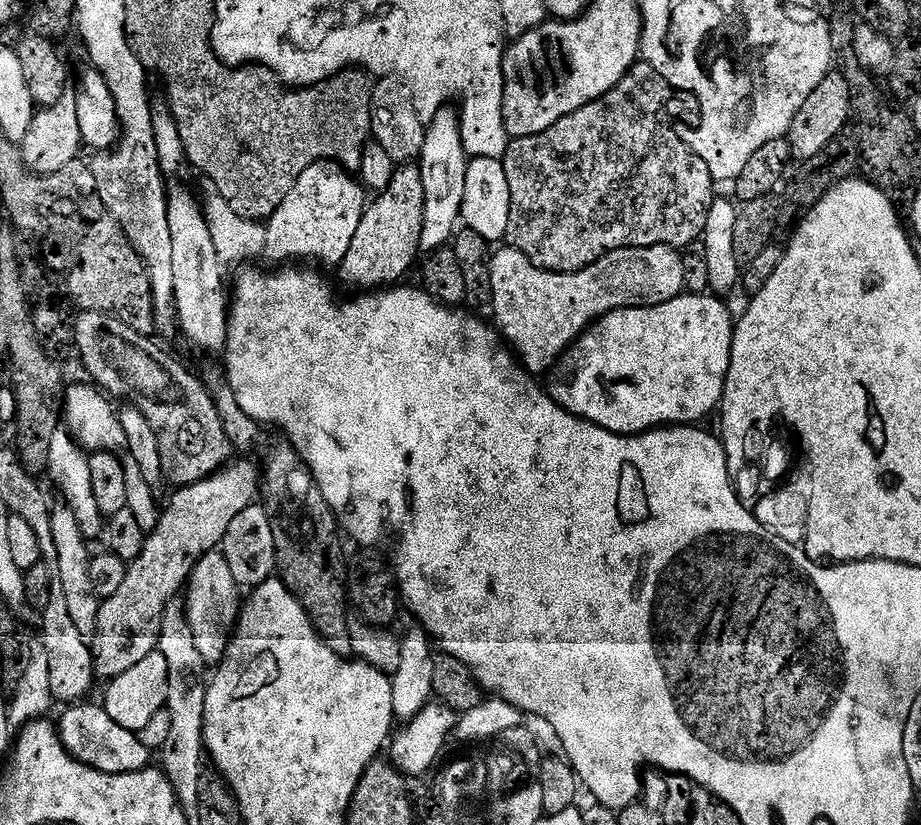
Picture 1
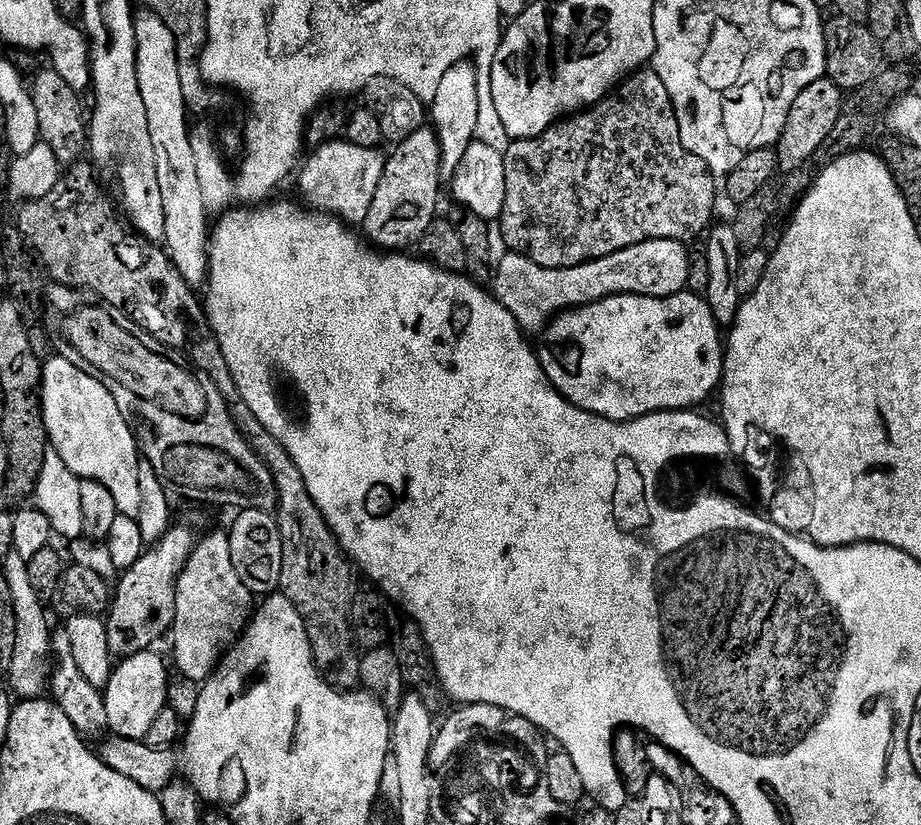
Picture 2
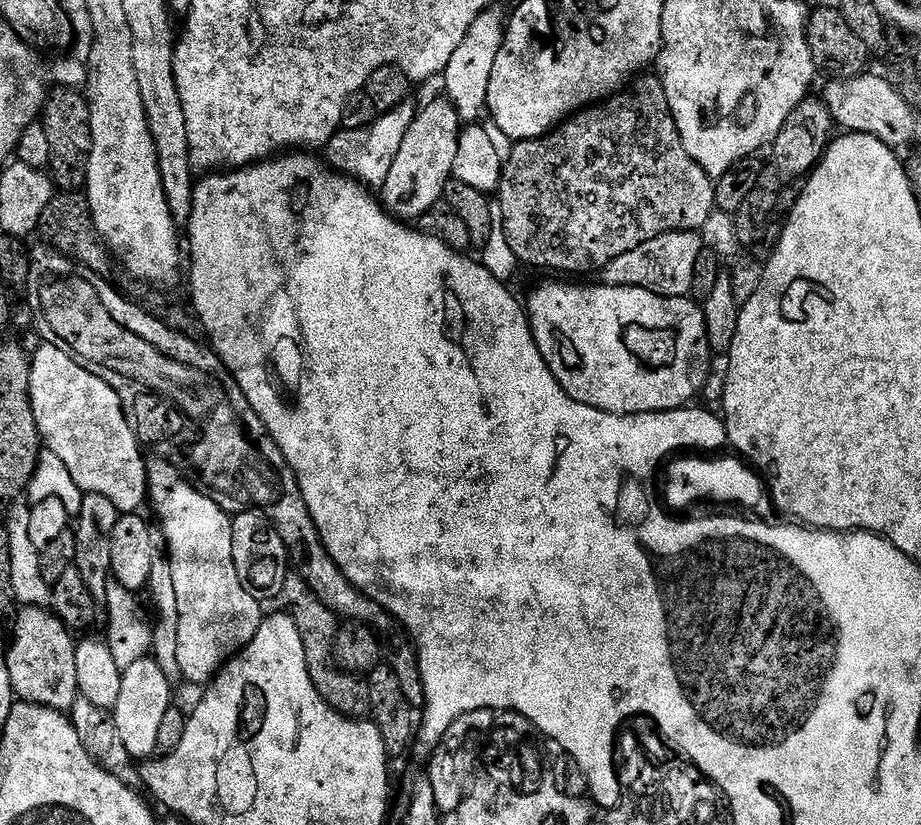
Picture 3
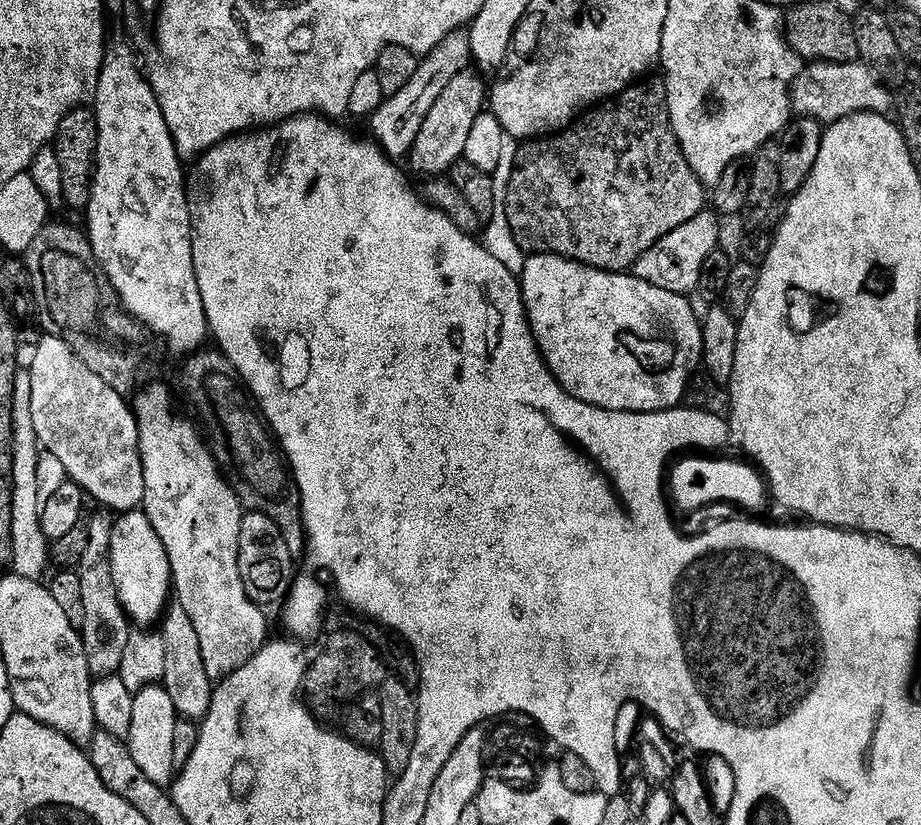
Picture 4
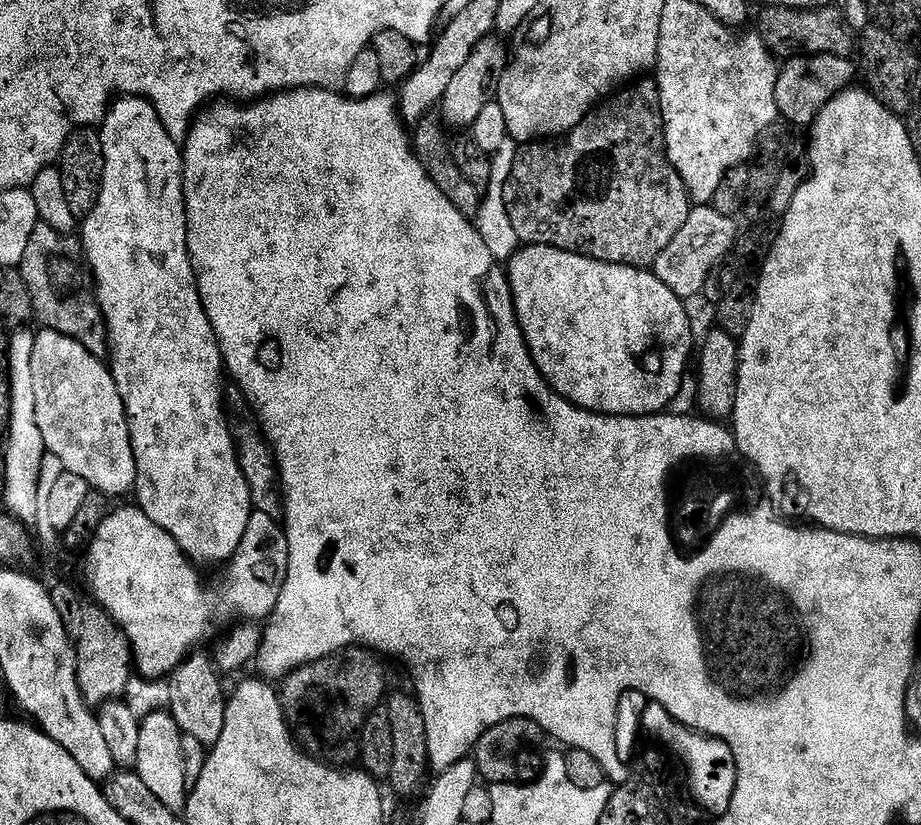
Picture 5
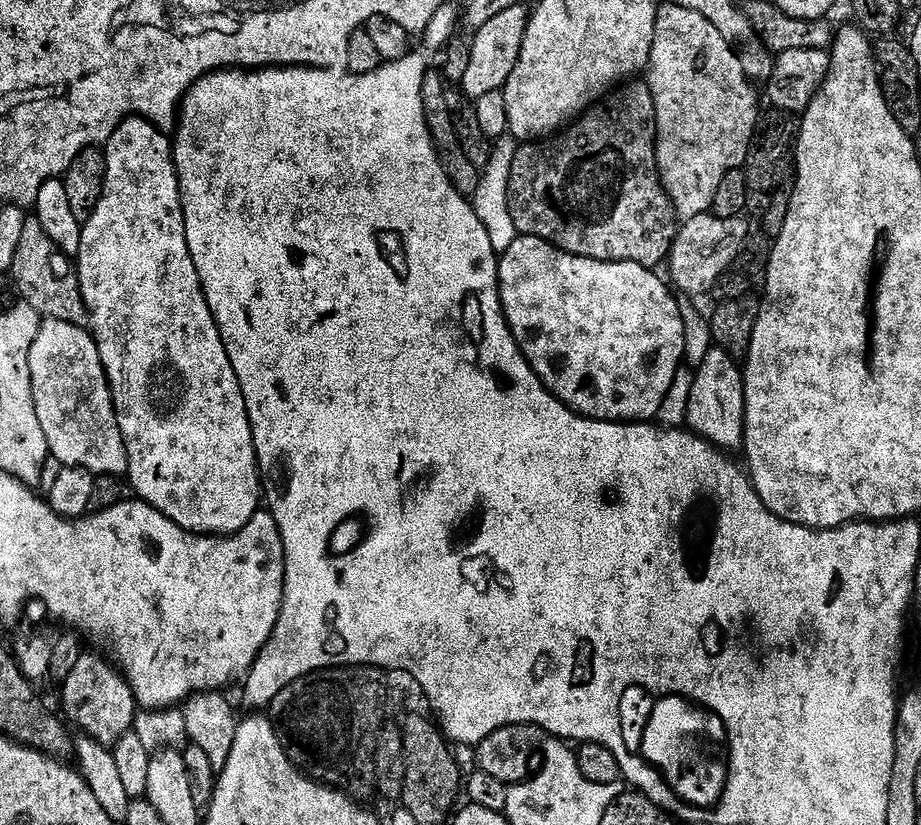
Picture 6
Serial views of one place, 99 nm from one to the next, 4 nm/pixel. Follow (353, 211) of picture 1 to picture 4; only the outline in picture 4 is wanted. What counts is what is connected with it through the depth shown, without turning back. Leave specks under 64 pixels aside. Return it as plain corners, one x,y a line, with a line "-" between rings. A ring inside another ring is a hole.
467,31
452,32
433,52
429,52
419,61
410,82
382,102
380,109
370,118
371,139
379,144
389,160
400,162
403,156
405,159
411,153
418,138
418,130
422,130
422,122
426,122
426,114
430,114
434,102
438,102
442,90
446,90
446,86
450,86
450,82
454,82
454,78
458,78
458,74
462,74
469,67
471,58
472,51

